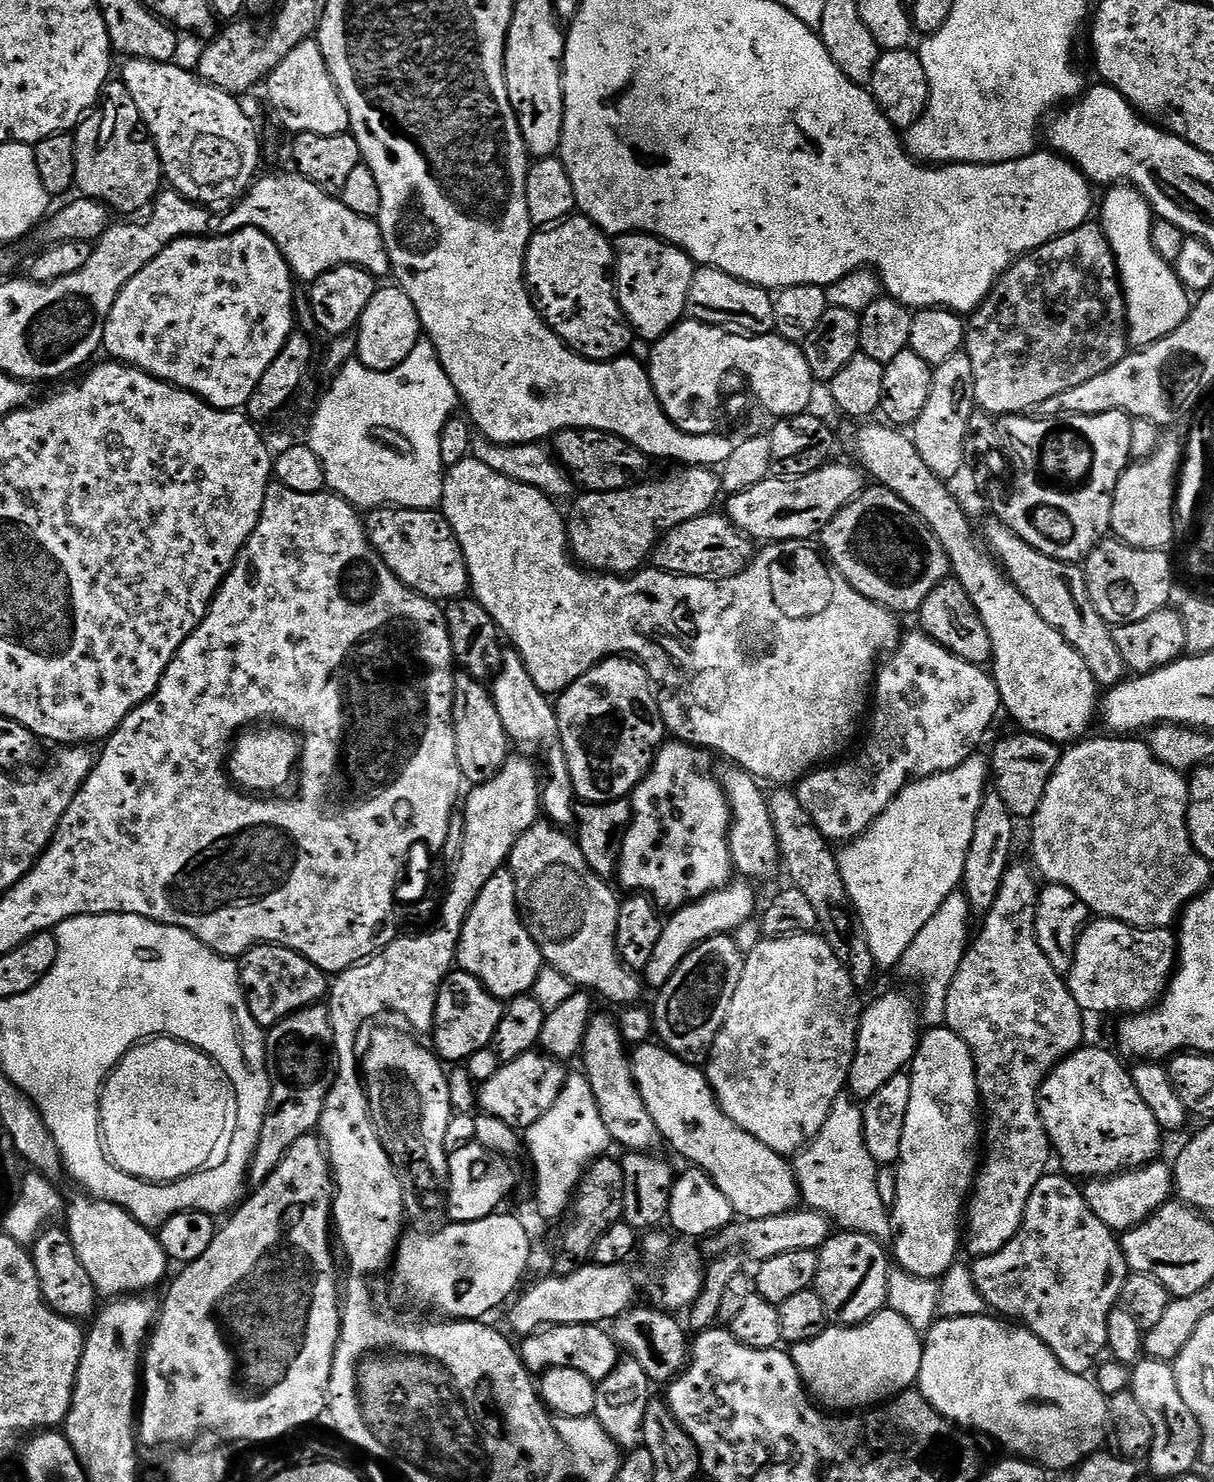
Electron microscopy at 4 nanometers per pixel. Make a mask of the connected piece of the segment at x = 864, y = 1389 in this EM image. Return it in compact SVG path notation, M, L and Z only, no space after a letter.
M890 1310L861 1324L829 1326L818 1338L790 1348L809 1396L828 1410L867 1410L909 1391L920 1379L923 1353L921 1333Z

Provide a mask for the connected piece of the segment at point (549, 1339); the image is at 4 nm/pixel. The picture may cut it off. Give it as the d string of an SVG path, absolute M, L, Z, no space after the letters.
M598 1324L549 1326L532 1333L531 1336L523 1337L518 1351L520 1359L533 1374L543 1374L549 1368L569 1368L570 1370L582 1370L582 1374L586 1374L597 1382L605 1380L610 1370L614 1370L622 1359L622 1352L617 1348L616 1341Z

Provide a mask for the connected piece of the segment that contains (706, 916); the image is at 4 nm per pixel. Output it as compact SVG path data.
M736 878L722 890L711 892L709 896L693 900L691 904L675 909L665 919L662 938L650 962L642 970L647 987L653 990L663 988L664 983L674 974L674 970L678 970L686 954L690 954L699 944L706 942L712 936L735 933L736 928L742 926L742 922L753 919L757 915L756 892L751 887L755 888L747 879Z

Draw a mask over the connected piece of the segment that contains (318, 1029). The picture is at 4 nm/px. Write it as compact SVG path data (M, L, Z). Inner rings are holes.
M323 1003L290 1014L266 1032L264 1052L268 1055L268 1076L272 1079L272 1097L262 1122L262 1134L248 1168L253 1185L262 1181L282 1162L286 1150L298 1138L315 1133L320 1126L322 1106L332 1085L334 1053L330 1014Z

